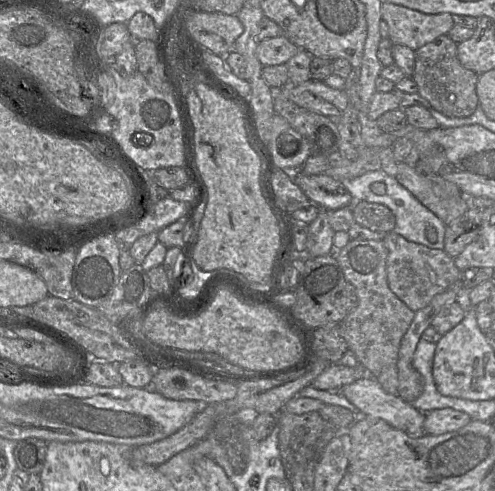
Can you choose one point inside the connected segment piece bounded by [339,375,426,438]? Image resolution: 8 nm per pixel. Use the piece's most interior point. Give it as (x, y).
(366, 394)

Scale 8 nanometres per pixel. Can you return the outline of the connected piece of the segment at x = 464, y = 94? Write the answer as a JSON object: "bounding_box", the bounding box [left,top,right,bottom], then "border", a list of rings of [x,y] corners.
{"bounding_box":[412,35,479,117],"border":[[[447,35],[415,51],[415,69],[412,75],[418,94],[427,100],[433,109],[448,117],[471,116],[479,105],[476,84],[479,75],[464,68],[457,57],[457,44]]]}

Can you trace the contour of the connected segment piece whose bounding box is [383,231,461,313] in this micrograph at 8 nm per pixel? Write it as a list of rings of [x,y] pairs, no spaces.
[[[394,231],[385,235],[383,243],[387,249],[386,272],[389,288],[415,313],[426,307],[434,296],[459,280],[461,271],[455,265],[454,258],[444,250],[408,241]]]

